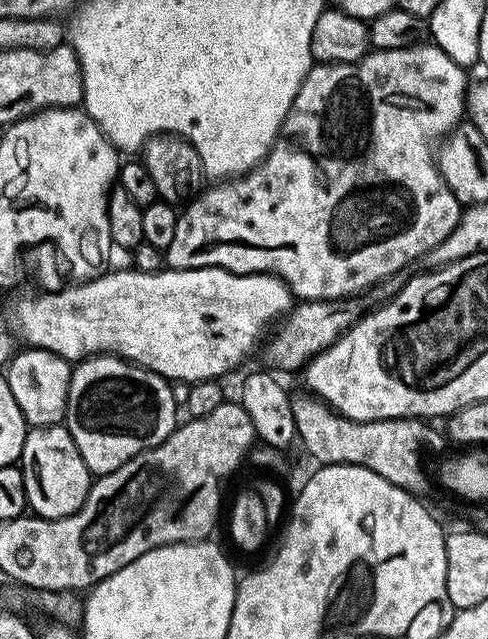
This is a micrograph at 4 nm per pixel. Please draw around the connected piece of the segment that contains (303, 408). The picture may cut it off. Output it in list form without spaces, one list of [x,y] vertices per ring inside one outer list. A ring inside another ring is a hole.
[[[312,394],[294,395],[292,404],[296,439],[318,465],[354,464],[375,470],[379,478],[387,478],[412,496],[425,498],[429,492],[429,476],[425,473],[425,448],[436,442],[437,436],[424,420],[376,420],[355,422],[333,411]]]

